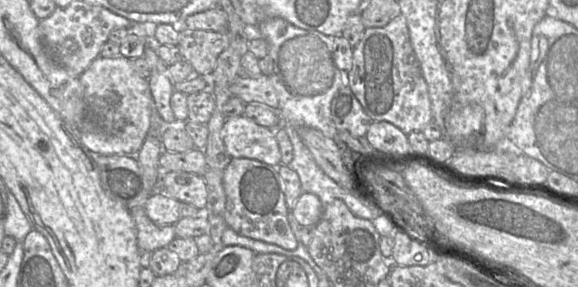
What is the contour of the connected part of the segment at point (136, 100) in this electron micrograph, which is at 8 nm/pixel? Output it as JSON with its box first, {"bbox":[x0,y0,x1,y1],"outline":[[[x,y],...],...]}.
{"bbox":[79,56,153,155],"outline":[[[99,56],[79,76],[85,101],[85,119],[80,130],[81,143],[101,155],[137,154],[149,134],[153,108],[148,79],[135,70],[132,59]]]}

